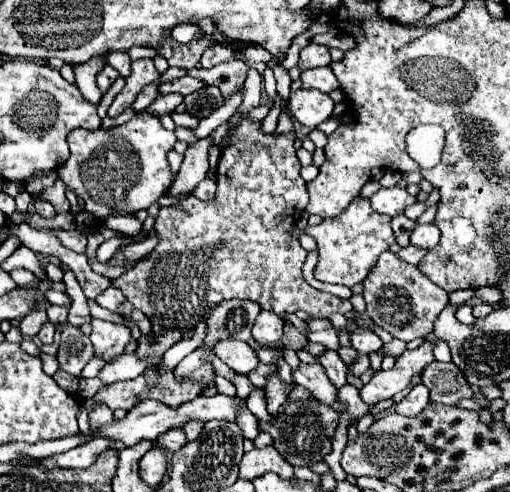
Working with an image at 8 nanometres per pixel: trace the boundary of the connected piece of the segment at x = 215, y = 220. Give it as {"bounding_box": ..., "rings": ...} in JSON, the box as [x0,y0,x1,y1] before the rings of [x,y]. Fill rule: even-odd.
{"bounding_box":[113,112,351,358],"rings":[[[245,112],[241,122],[231,128],[229,142],[221,150],[217,162],[217,192],[215,200],[199,200],[189,194],[181,198],[173,206],[165,206],[159,210],[155,218],[155,234],[159,238],[157,246],[149,256],[139,260],[135,268],[127,270],[121,278],[115,278],[113,284],[123,290],[127,300],[141,310],[151,322],[151,340],[149,336],[139,338],[139,346],[135,350],[137,358],[155,358],[163,356],[173,344],[183,340],[187,330],[193,330],[199,322],[207,320],[209,312],[223,300],[239,298],[253,300],[261,306],[261,310],[269,310],[277,314],[283,322],[287,316],[305,312],[309,318],[329,318],[331,314],[347,314],[351,312],[351,302],[341,300],[337,296],[315,290],[307,284],[303,276],[303,264],[307,258],[307,250],[301,248],[297,236],[291,234],[291,228],[297,222],[297,210],[305,210],[309,202],[307,184],[301,178],[301,164],[296,156],[295,132],[285,134],[265,134],[255,120]]]}

